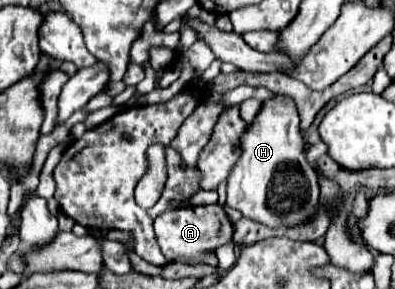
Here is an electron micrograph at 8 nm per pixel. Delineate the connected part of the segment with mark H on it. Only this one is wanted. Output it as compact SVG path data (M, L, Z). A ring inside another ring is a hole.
M275 96L263 104L255 122L241 138L241 158L235 164L229 180L227 180L227 206L239 210L243 218L255 220L269 228L279 226L303 226L315 218L319 212L319 182L315 168L305 160L305 142L299 128L299 114L295 102L287 96Z

